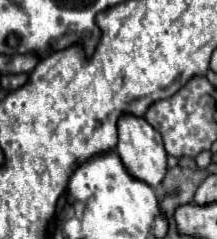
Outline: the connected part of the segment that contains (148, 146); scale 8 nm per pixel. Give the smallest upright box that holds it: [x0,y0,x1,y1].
[116,116,168,186]

